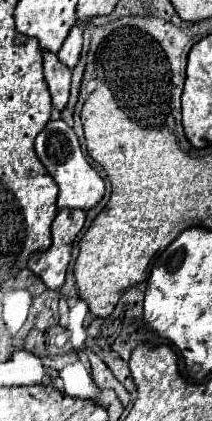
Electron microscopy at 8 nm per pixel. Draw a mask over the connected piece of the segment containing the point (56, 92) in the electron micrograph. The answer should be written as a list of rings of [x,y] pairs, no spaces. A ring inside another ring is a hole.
[[[42,51],[42,55],[44,55],[44,79],[50,87],[52,105],[60,111],[68,103],[70,95],[70,69],[66,65],[60,65],[56,53]]]

